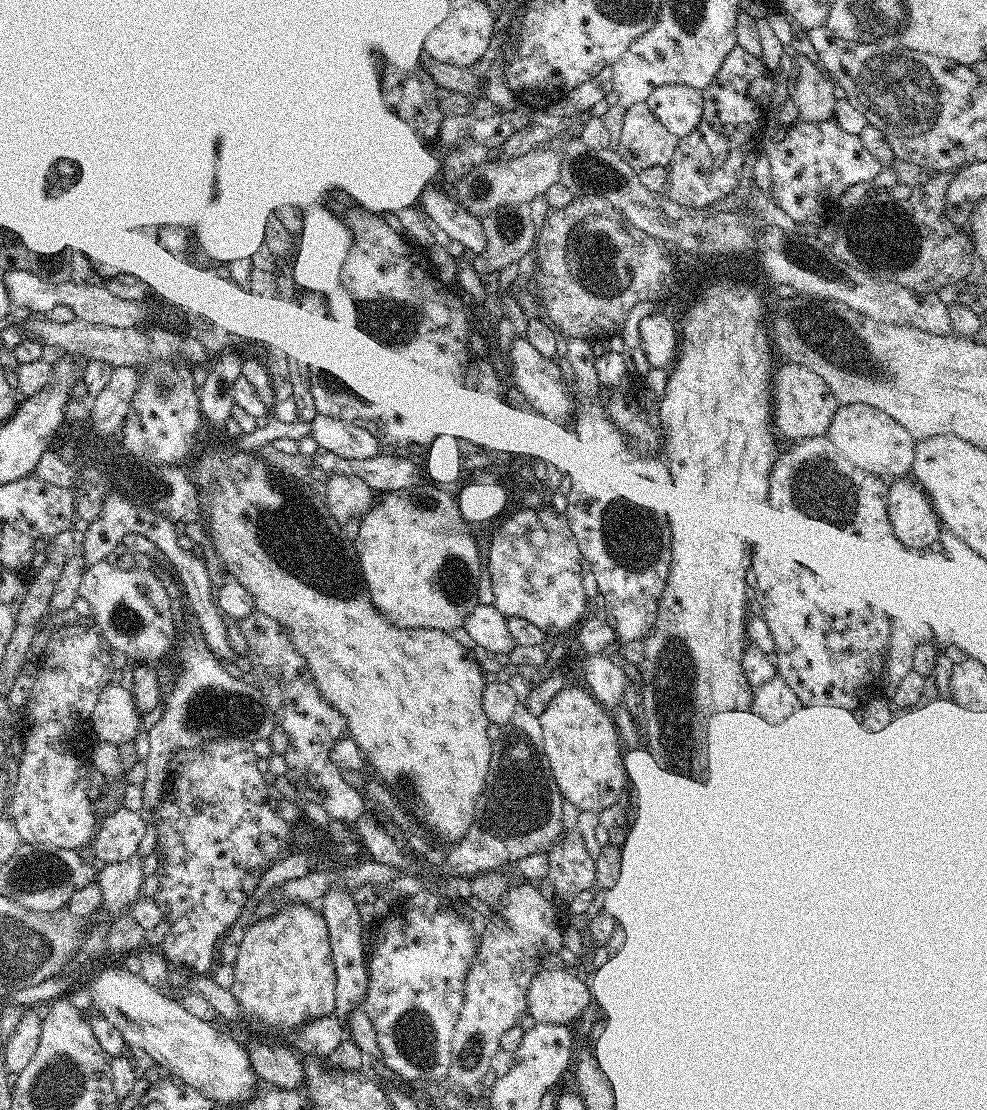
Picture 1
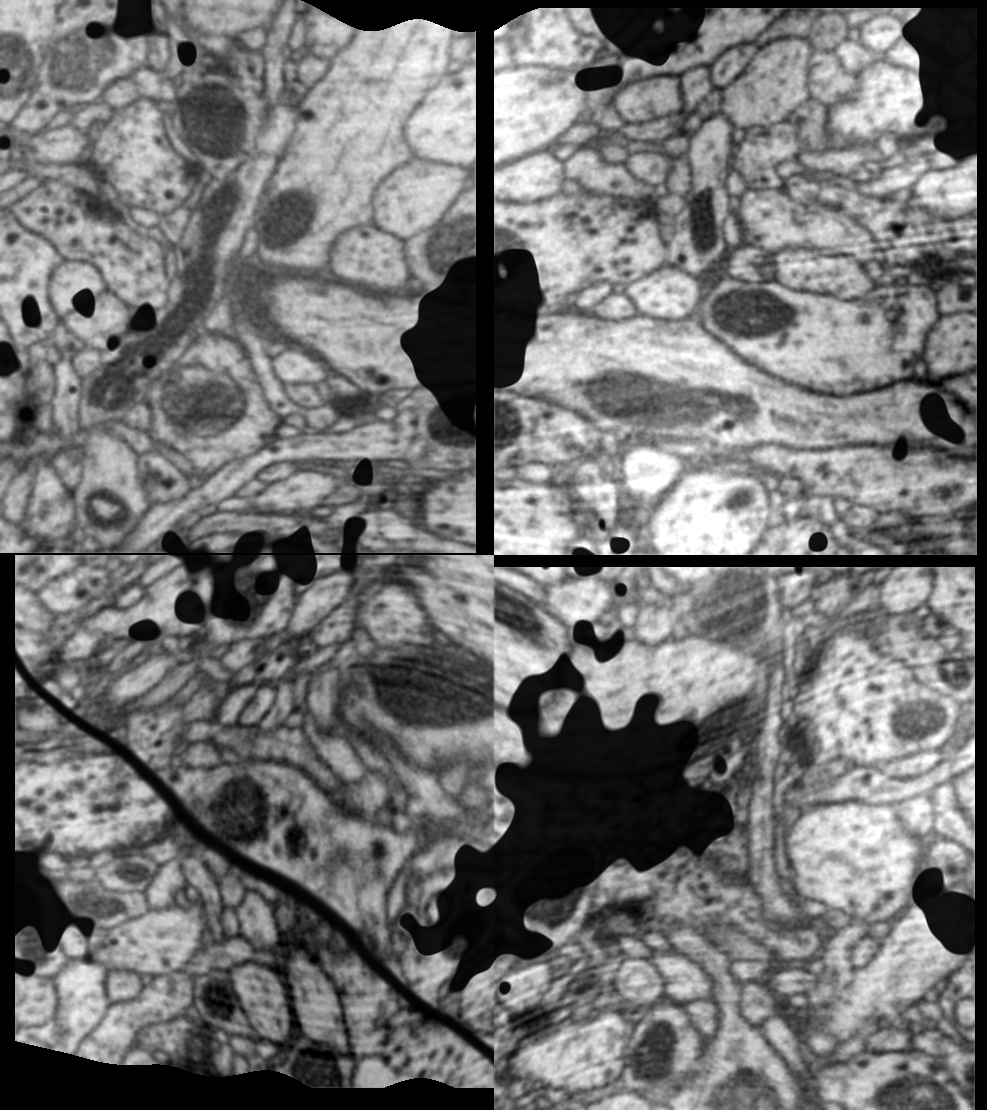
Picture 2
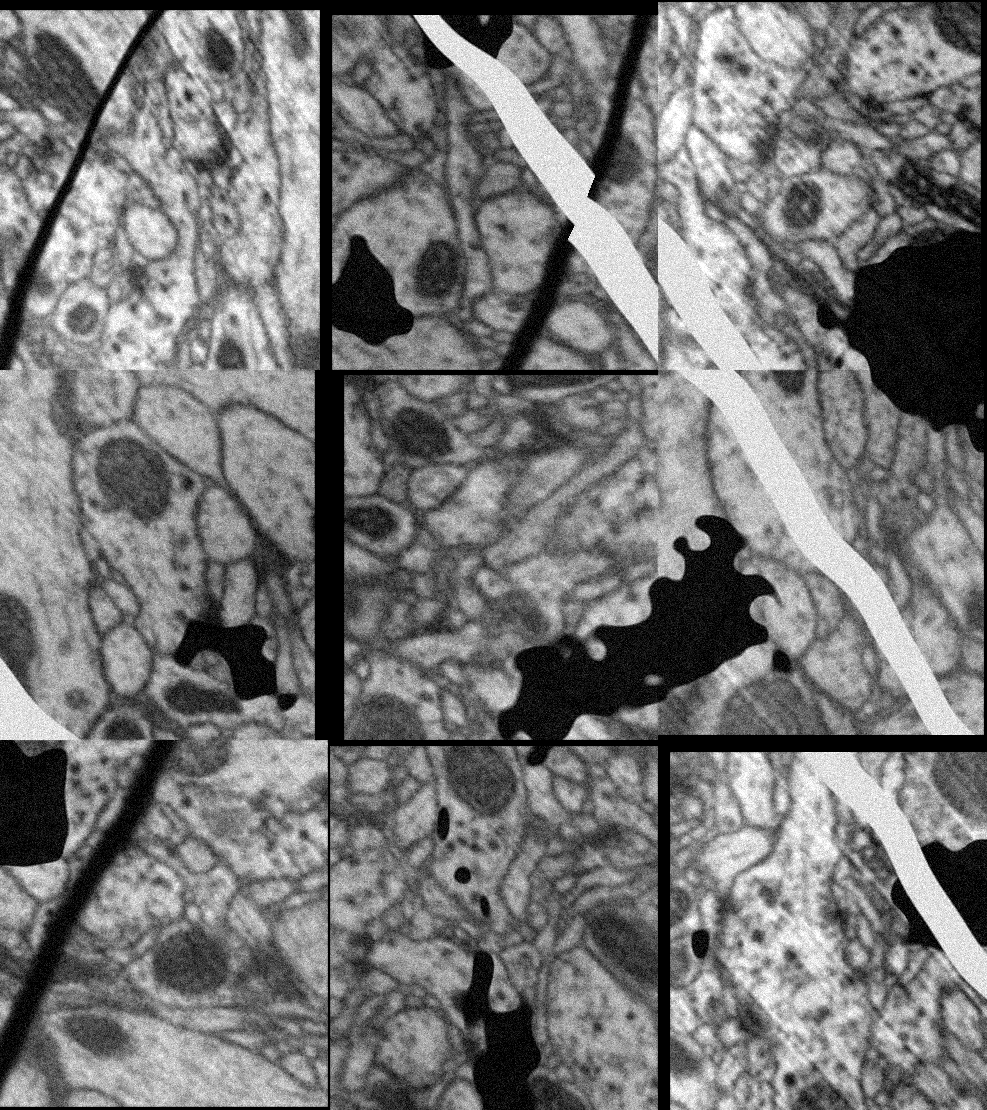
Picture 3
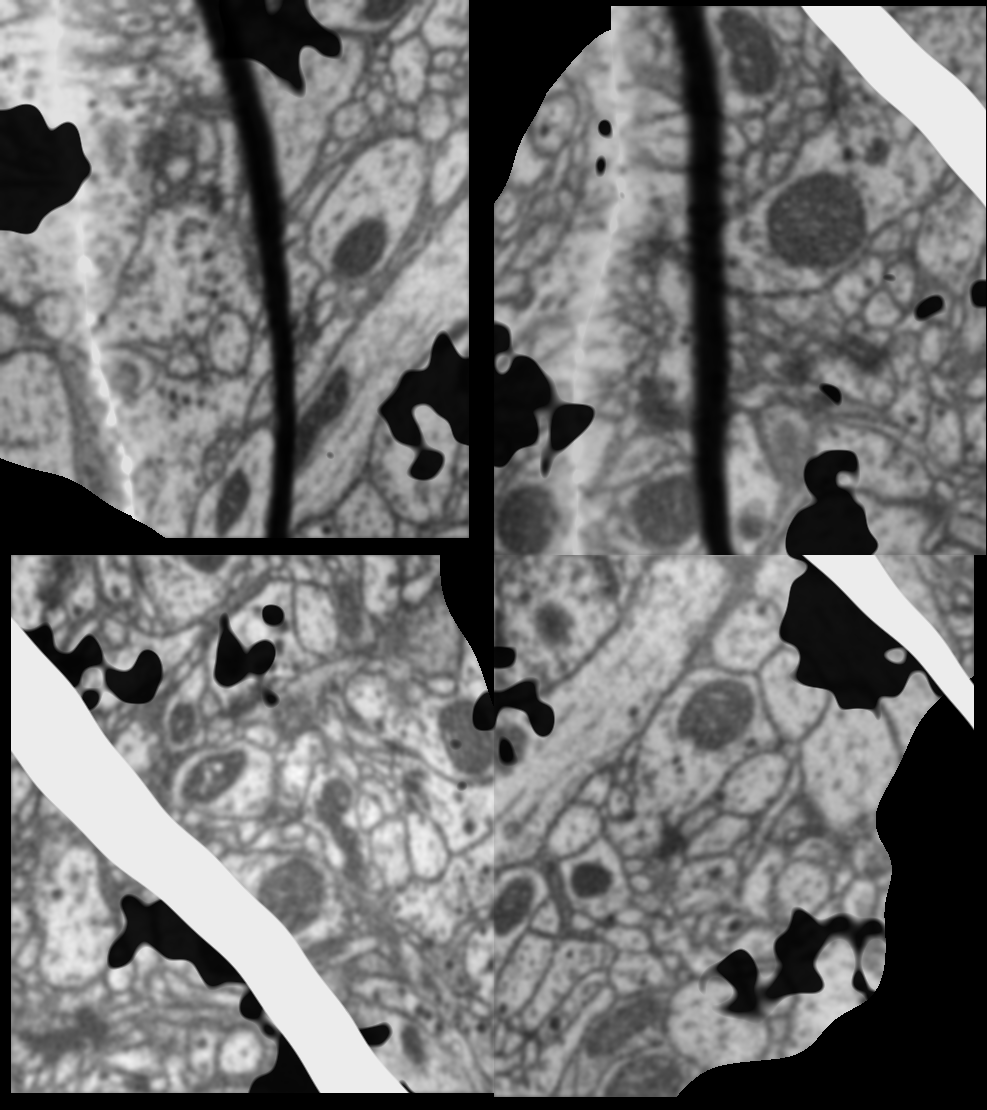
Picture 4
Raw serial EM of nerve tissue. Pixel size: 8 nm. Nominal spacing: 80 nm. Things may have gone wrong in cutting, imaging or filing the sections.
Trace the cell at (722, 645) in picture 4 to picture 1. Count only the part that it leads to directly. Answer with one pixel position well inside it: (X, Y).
(805, 408)

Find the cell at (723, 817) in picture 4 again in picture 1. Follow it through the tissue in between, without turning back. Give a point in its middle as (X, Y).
(910, 628)

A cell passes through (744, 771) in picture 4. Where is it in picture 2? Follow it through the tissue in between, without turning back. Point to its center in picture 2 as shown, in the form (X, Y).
(534, 176)

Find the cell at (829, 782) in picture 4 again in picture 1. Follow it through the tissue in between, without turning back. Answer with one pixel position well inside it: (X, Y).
(977, 499)

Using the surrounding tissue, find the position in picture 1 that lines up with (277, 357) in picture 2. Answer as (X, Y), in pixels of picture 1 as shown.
(665, 325)

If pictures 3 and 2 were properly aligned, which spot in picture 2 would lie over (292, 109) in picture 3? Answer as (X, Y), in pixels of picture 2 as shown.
(799, 431)

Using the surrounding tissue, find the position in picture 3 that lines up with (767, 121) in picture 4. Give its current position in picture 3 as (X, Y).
(735, 1097)

